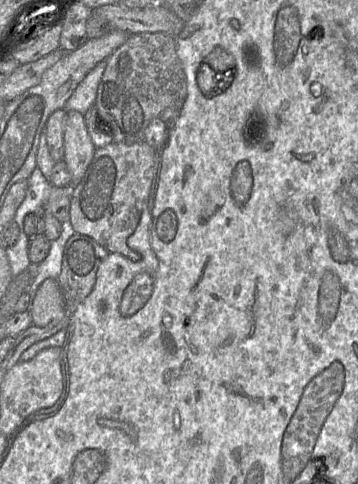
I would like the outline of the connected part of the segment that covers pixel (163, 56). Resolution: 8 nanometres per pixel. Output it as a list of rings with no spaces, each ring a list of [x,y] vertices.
[[[140,33],[129,36],[108,58],[100,84],[97,89],[95,107],[102,120],[104,130],[112,133],[116,143],[133,144],[145,141],[145,130],[154,120],[160,119],[166,125],[180,114],[187,96],[185,73],[176,52],[176,39],[166,33]]]

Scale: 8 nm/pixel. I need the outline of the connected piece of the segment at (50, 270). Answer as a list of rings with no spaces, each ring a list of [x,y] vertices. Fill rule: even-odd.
[[[69,219],[61,224],[61,234],[56,240],[50,242],[49,253],[38,265],[38,273],[28,291],[30,295],[30,305],[41,283],[47,278],[56,280],[61,272],[64,246],[67,240],[75,234]]]

